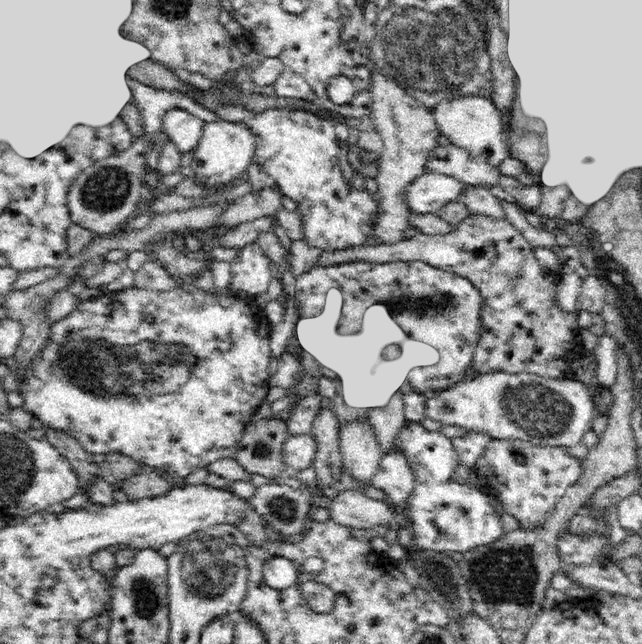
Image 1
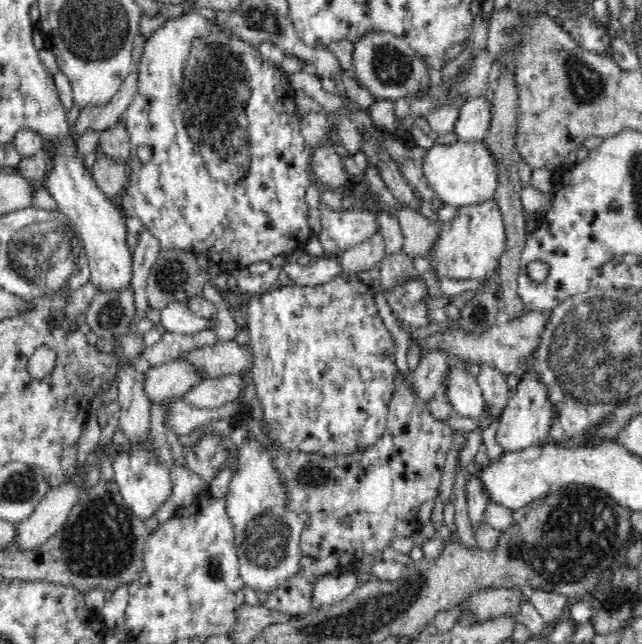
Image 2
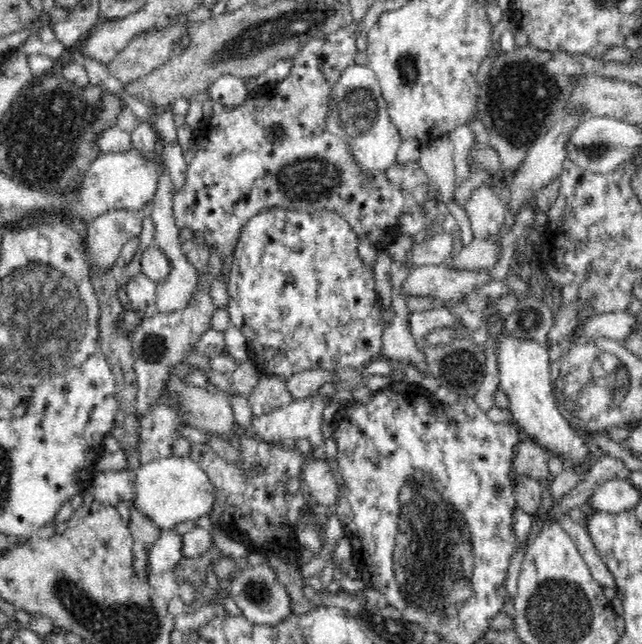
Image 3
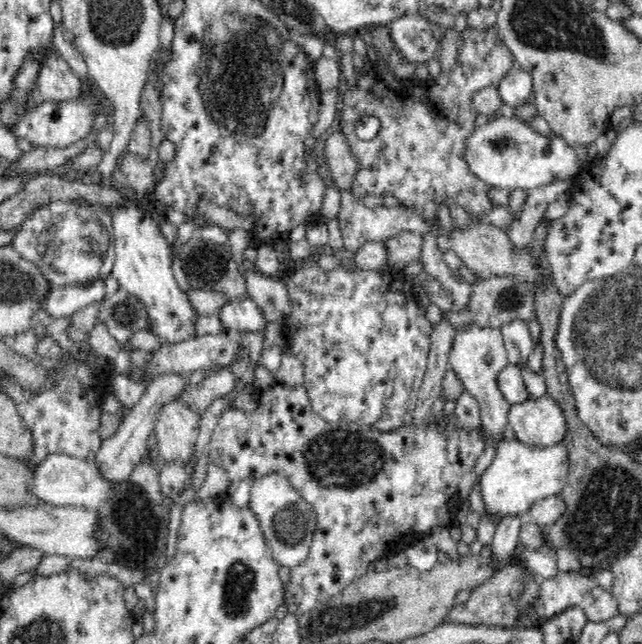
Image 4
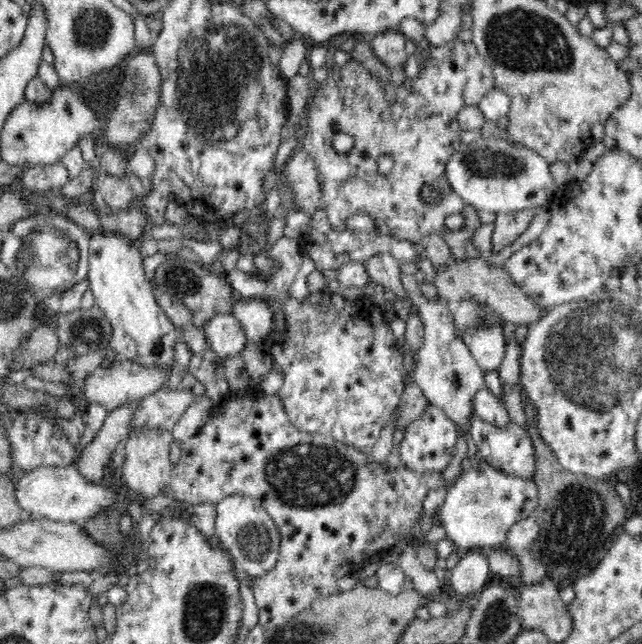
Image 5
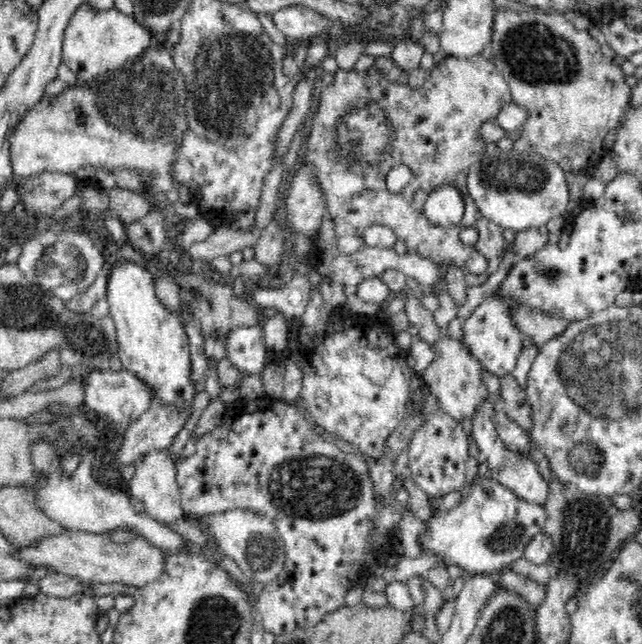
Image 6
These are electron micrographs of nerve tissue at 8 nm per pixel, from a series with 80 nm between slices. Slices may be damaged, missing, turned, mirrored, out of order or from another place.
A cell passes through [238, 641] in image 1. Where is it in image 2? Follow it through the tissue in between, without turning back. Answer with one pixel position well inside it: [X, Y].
[0, 304]

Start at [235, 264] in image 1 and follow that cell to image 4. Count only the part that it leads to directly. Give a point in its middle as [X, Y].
[358, 225]

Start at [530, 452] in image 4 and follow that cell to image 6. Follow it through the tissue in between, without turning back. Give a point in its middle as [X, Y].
[491, 528]

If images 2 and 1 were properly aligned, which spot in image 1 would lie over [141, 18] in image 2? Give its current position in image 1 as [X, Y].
[4, 419]

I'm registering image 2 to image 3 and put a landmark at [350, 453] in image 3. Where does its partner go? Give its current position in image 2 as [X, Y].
[290, 199]

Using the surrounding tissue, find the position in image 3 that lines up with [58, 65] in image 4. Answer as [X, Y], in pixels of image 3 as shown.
[614, 559]

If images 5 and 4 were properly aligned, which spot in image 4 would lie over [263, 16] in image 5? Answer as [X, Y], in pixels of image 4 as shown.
[286, 0]

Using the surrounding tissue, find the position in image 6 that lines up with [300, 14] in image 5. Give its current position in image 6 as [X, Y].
[314, 25]

